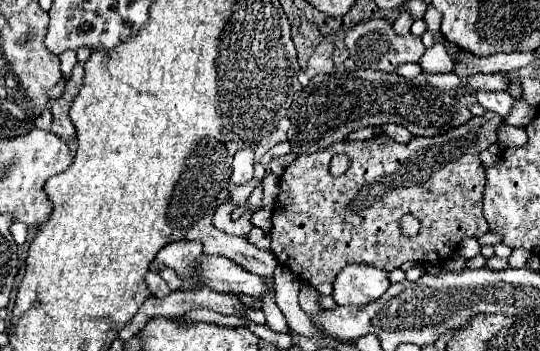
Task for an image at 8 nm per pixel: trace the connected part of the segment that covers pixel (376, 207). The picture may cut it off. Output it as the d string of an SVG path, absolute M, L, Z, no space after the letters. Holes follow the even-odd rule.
M483 114L465 122L465 126L447 130L445 134L433 138L417 136L409 144L399 144L381 134L371 140L341 142L329 150L293 160L279 180L281 190L277 196L277 208L273 208L273 228L269 232L271 252L283 266L293 270L301 282L309 282L321 294L331 294L339 270L353 262L381 266L387 272L399 268L403 262L445 262L459 248L463 238L479 238L489 230L483 216L485 170L479 154L497 142L497 128L503 122L505 120L495 114ZM335 154L345 154L349 158L349 168L341 176L331 176L329 172ZM405 214L415 216L421 224L415 236L405 236L401 232L401 218Z

